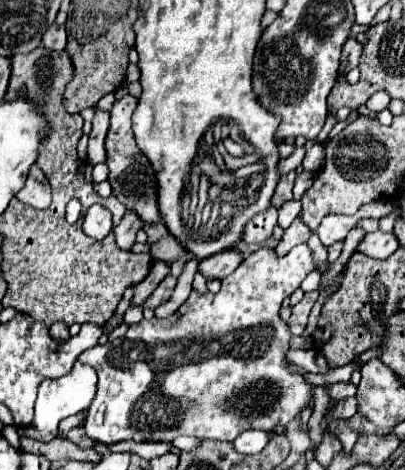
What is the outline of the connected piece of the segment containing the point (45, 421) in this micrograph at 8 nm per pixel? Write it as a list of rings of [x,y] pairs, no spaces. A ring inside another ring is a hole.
[[[80,362],[74,364],[72,372],[60,378],[46,378],[40,388],[38,388],[38,400],[36,400],[36,412],[34,412],[34,420],[30,426],[24,428],[24,436],[26,438],[34,438],[40,442],[50,442],[58,436],[58,424],[60,420],[78,414],[80,410],[86,410],[90,406],[90,402],[94,400],[94,392],[96,392],[96,372],[90,366],[84,366]]]

